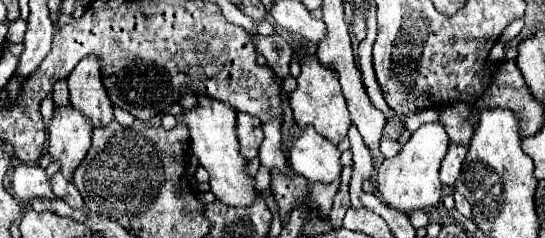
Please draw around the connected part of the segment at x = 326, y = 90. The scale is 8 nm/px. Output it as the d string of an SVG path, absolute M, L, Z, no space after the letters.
M309 54L309 58L305 58L305 62L301 62L301 74L297 78L297 88L295 92L289 94L289 104L295 116L295 122L299 126L313 126L319 134L323 134L327 140L331 142L341 142L347 136L351 118L349 118L349 110L339 86L339 78L335 70L329 70L325 66L319 64L315 54Z

